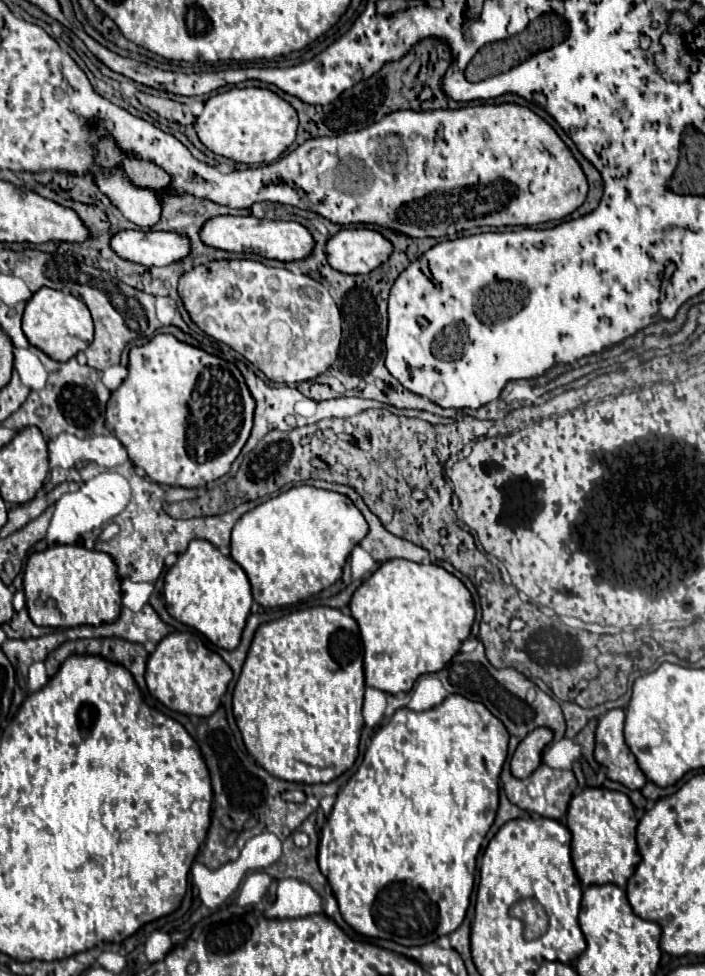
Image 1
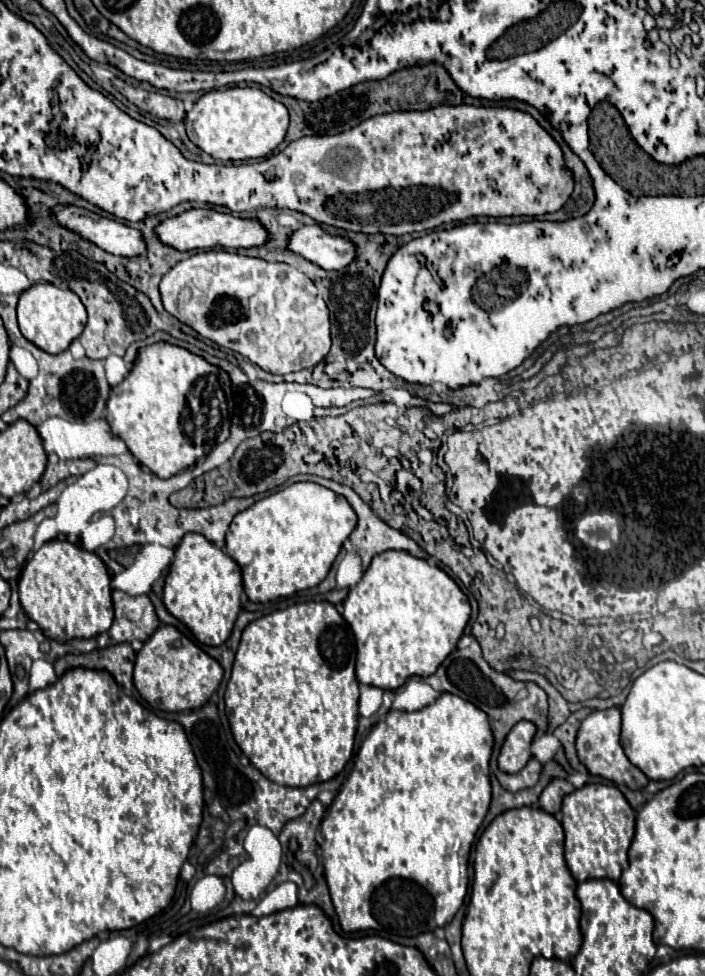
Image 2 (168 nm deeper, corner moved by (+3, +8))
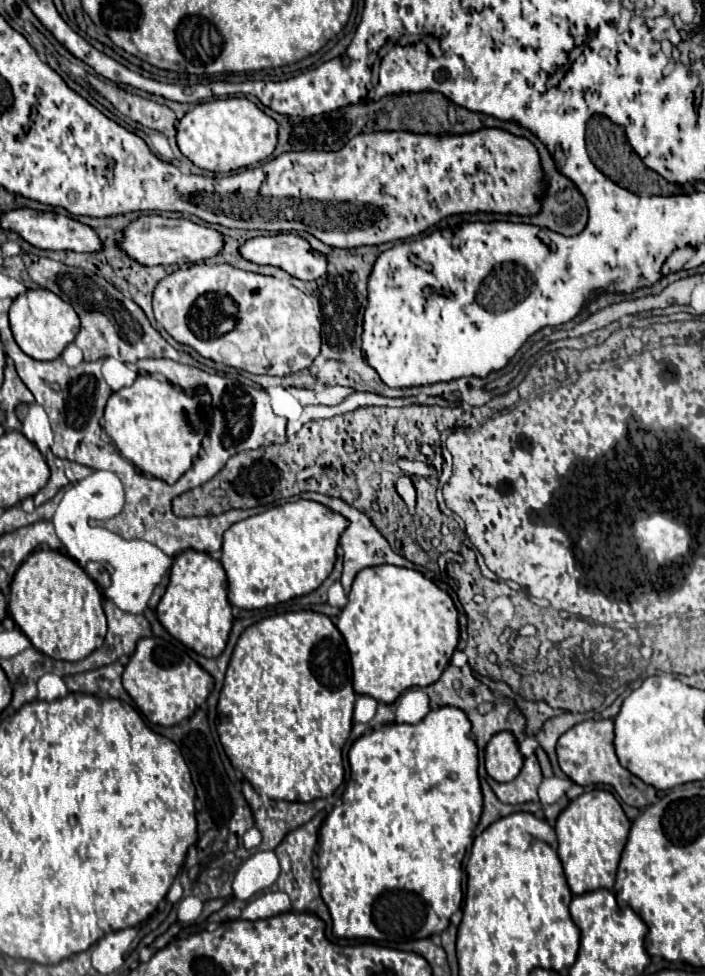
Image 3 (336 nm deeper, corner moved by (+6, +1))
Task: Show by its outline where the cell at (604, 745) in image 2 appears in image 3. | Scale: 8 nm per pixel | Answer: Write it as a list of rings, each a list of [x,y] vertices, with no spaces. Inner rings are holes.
[[[590,719],[568,729],[556,743],[556,755],[560,769],[578,785],[610,785],[626,805],[646,809],[656,799],[656,789],[634,777],[618,763],[614,753],[614,723],[612,719]]]

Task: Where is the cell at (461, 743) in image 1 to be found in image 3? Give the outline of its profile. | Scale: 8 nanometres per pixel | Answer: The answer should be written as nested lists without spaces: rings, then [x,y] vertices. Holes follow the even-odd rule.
[[[440,707],[438,711],[430,711],[416,725],[382,725],[368,735],[362,735],[354,741],[348,751],[350,763],[350,781],[342,795],[342,803],[332,809],[320,829],[320,845],[318,845],[318,871],[320,871],[320,891],[332,915],[332,931],[336,937],[346,939],[374,939],[374,941],[392,941],[406,943],[414,939],[426,939],[434,933],[442,933],[450,925],[450,917],[460,909],[462,903],[462,859],[466,855],[466,847],[472,843],[474,827],[478,825],[482,813],[482,791],[478,781],[478,747],[468,737],[470,723],[464,711],[456,707]]]

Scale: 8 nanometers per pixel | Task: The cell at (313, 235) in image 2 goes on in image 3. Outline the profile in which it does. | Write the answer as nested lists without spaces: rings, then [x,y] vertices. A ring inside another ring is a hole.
[[[278,233],[278,235],[266,235],[266,237],[254,237],[254,239],[248,239],[246,243],[240,245],[240,255],[252,263],[258,263],[258,265],[274,265],[274,267],[280,267],[284,269],[288,275],[296,277],[296,279],[304,279],[304,281],[310,281],[310,279],[318,279],[326,273],[328,269],[328,263],[326,263],[326,257],[320,255],[318,251],[314,251],[308,241],[304,241],[302,237],[298,235],[292,235],[292,233]]]

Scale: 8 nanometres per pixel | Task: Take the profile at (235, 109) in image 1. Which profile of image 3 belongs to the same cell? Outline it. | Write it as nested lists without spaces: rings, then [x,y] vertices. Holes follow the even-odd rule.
[[[244,97],[200,103],[176,125],[176,139],[182,155],[186,155],[196,167],[212,173],[228,173],[268,159],[276,147],[276,133],[276,121]]]

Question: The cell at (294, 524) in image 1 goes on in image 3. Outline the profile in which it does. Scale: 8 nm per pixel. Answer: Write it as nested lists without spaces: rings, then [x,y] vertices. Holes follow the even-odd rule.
[[[304,499],[290,501],[280,507],[272,507],[264,513],[234,523],[224,533],[222,559],[220,559],[230,583],[228,601],[240,609],[262,609],[268,605],[284,603],[288,599],[312,593],[332,573],[338,539],[346,527],[348,521],[342,515],[326,509],[316,501],[304,501]]]

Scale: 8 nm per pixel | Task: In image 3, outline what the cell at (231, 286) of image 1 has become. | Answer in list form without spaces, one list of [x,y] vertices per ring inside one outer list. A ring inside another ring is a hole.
[[[194,263],[166,275],[154,289],[156,321],[178,343],[192,347],[206,359],[244,369],[256,375],[290,375],[310,367],[320,353],[320,311],[300,289],[290,283],[280,283],[274,277],[248,273],[230,265]]]

